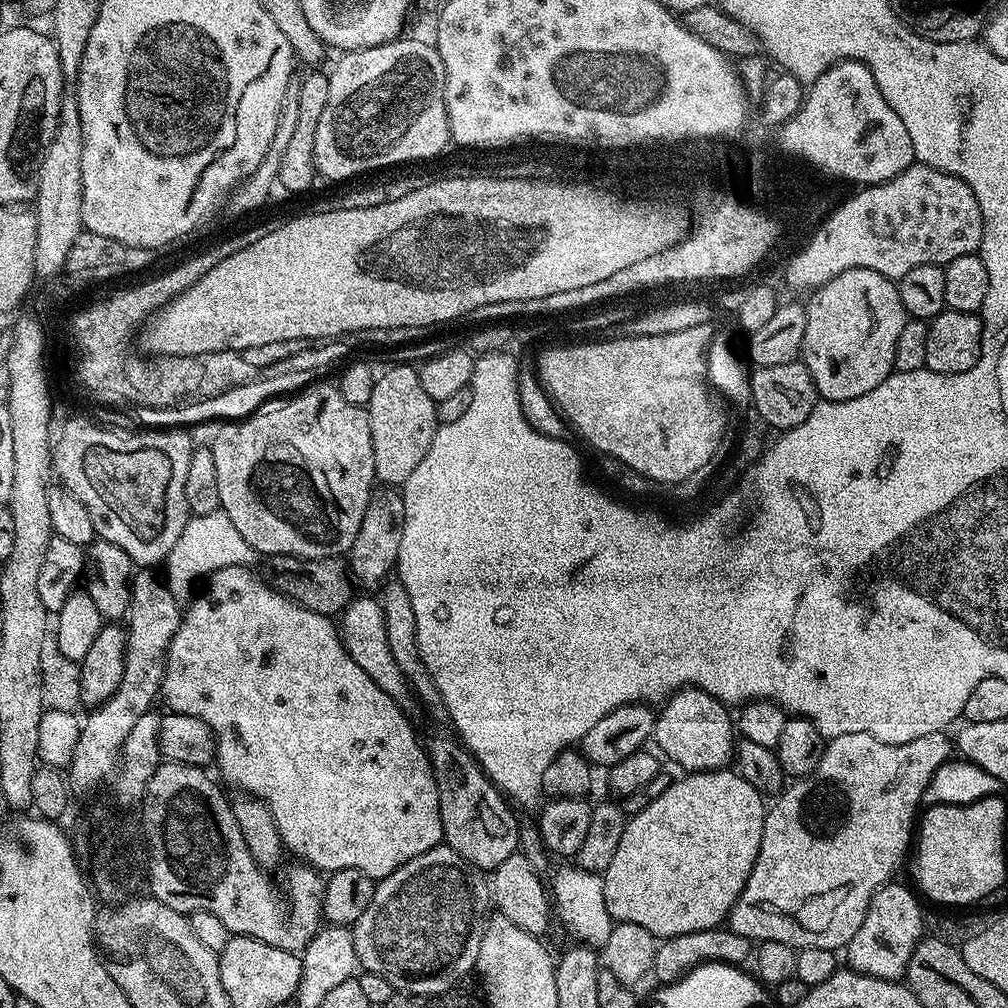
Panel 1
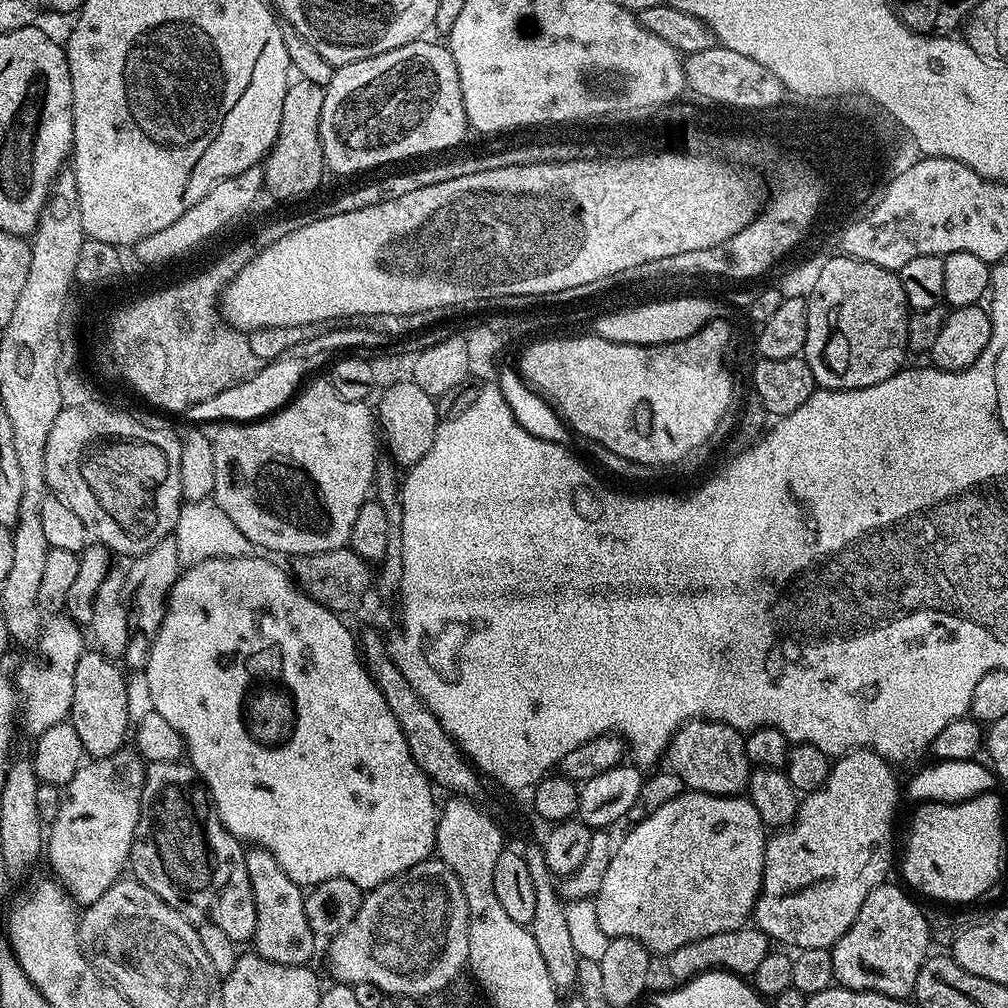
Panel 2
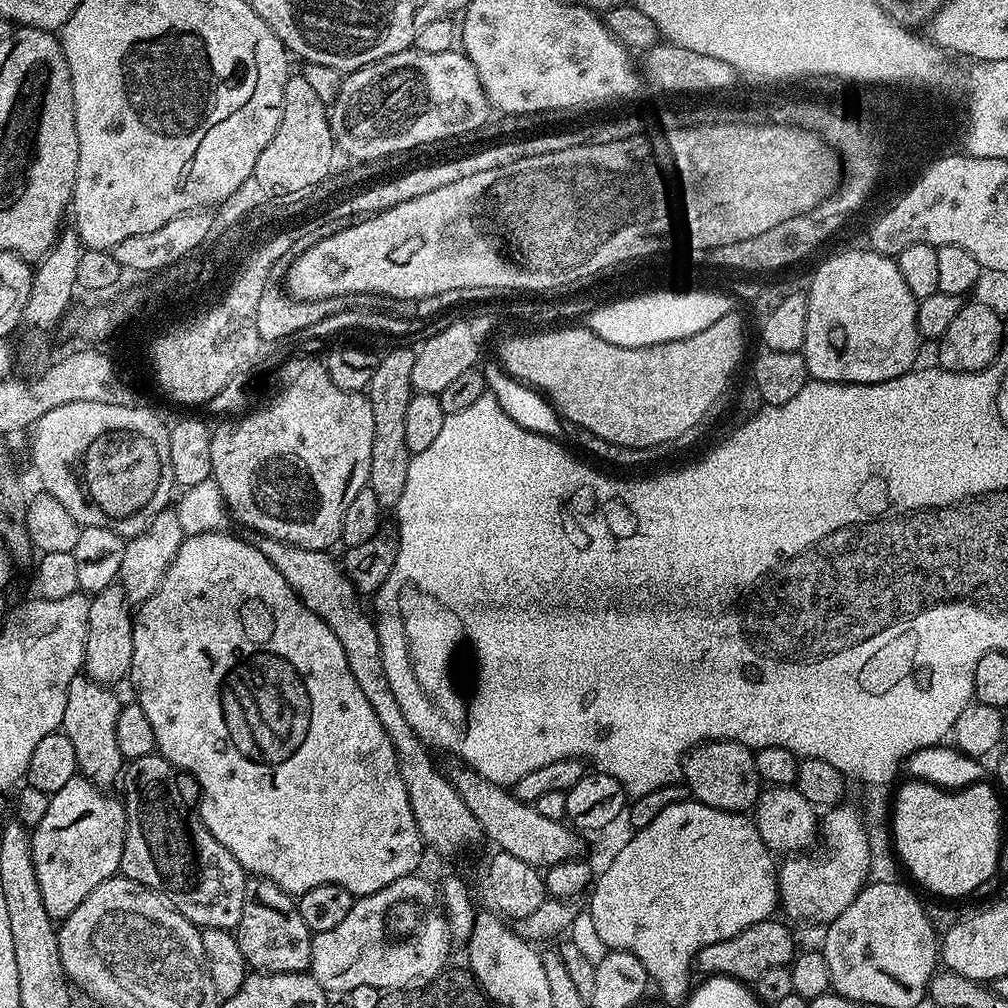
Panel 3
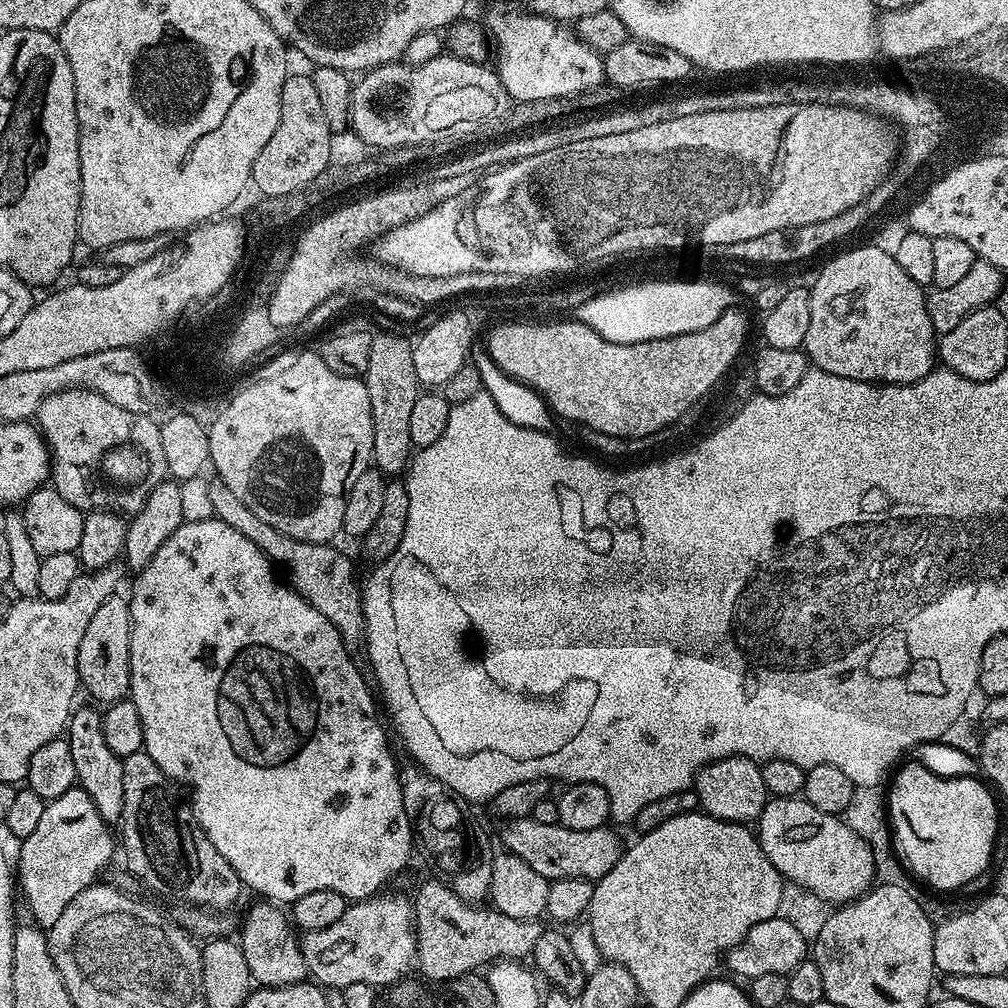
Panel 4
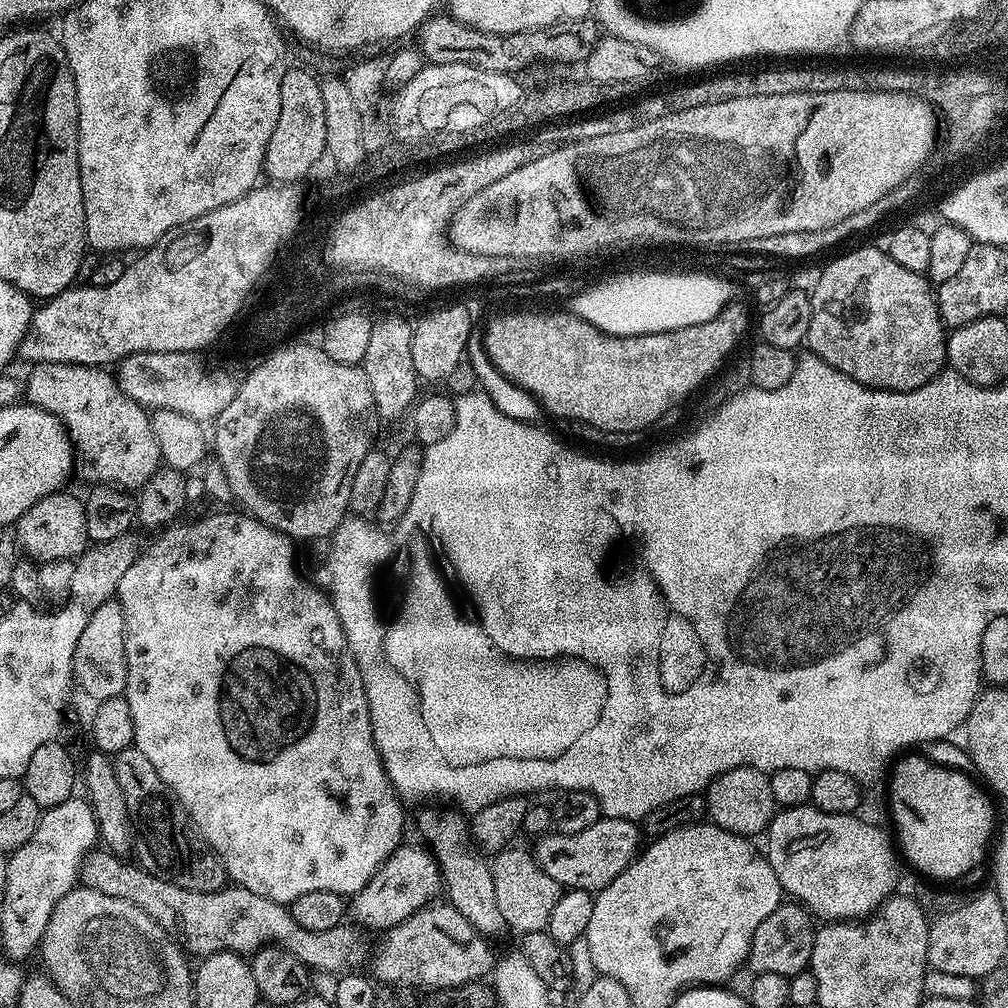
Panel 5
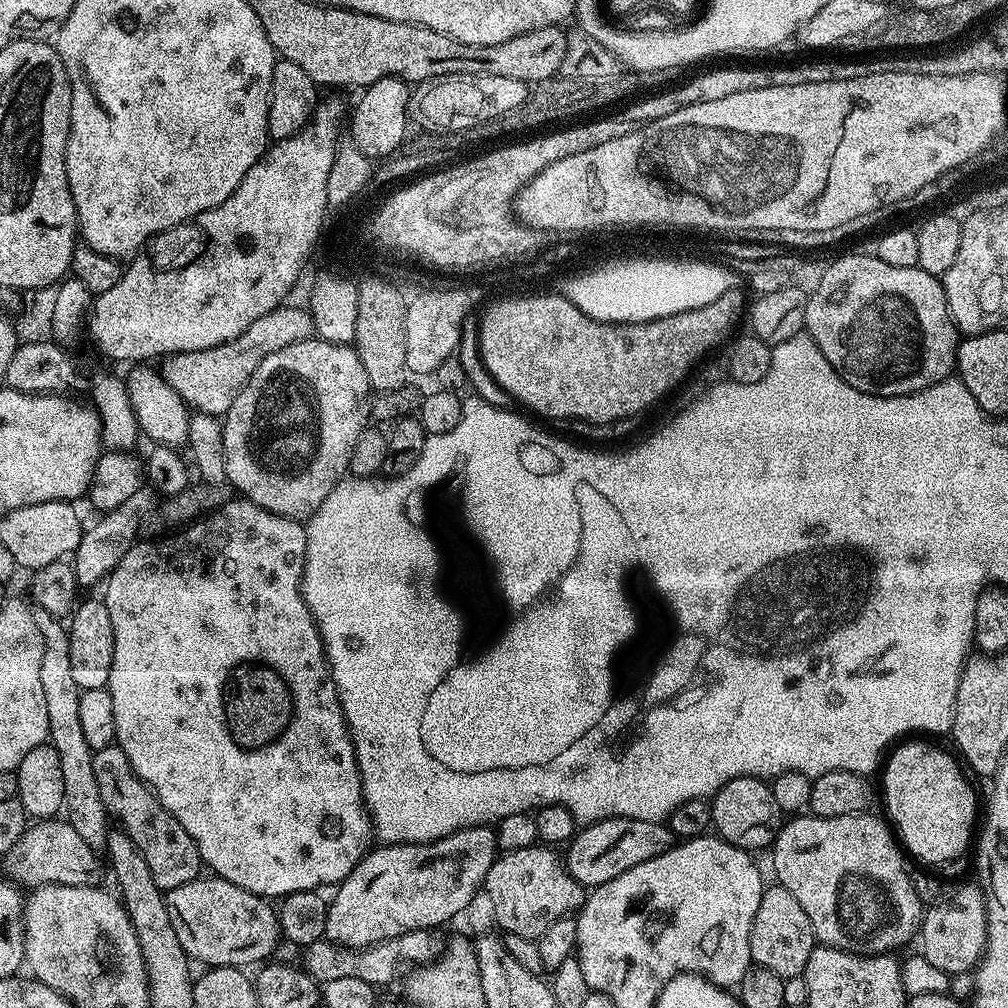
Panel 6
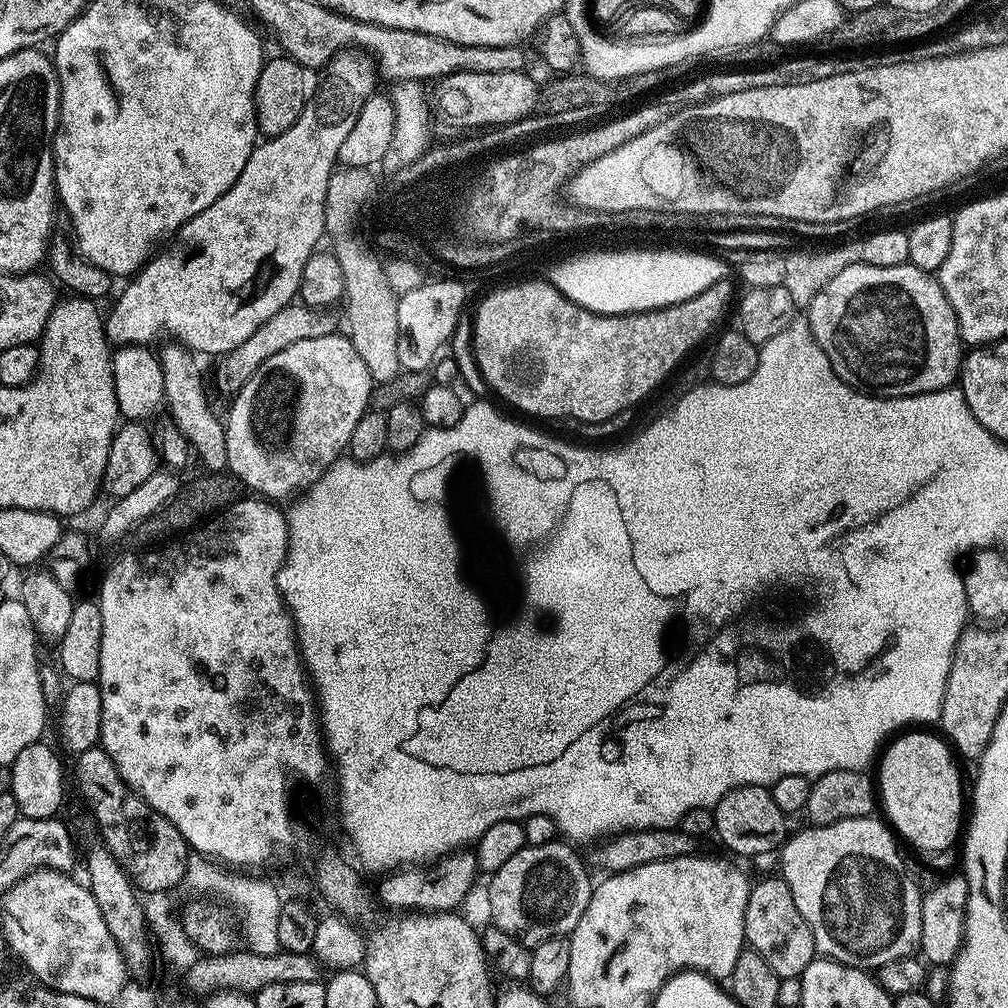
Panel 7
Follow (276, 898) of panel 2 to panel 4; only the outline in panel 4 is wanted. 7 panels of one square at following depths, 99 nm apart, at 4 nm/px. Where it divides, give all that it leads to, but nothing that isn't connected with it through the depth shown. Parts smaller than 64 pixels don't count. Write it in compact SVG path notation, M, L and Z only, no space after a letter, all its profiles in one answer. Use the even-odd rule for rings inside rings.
M256 902L244 916L244 929L238 935L242 954L246 954L246 966L250 966L253 981L261 988L281 988L291 984L303 984L309 979L306 958L300 949L297 929L289 913L272 902Z

